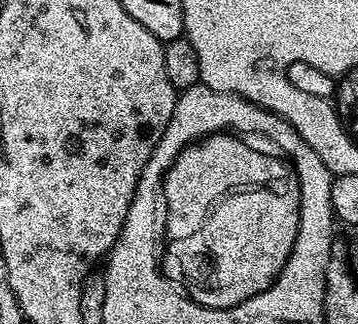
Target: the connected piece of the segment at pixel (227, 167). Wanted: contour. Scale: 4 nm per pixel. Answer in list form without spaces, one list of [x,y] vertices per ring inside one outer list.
[[[226,131],[205,136],[186,146],[165,175],[166,240],[170,240],[171,234],[191,234],[213,208],[218,209],[209,221],[206,235],[209,247],[221,253],[221,286],[213,286],[211,292],[207,292],[209,296],[197,292],[195,298],[191,288],[186,288],[187,278],[183,278],[180,285],[189,299],[205,308],[233,308],[270,288],[290,257],[298,233],[295,227],[295,208],[299,208],[296,172],[280,155],[268,156],[241,140],[244,139],[240,135]]]

